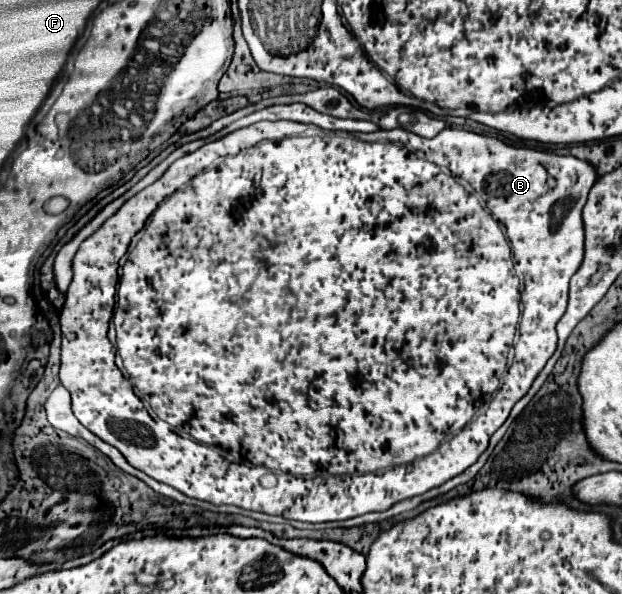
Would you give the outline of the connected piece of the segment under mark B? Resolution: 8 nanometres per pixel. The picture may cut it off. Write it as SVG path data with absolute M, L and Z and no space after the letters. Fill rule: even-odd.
M277 120L257 122L247 128L239 128L219 140L207 142L193 154L179 158L157 182L129 198L117 214L113 214L91 238L79 246L73 258L73 280L61 310L59 370L61 385L71 392L73 414L93 434L113 444L131 466L143 470L163 484L177 488L189 498L205 500L217 506L233 504L245 510L283 516L287 520L330 522L355 518L367 512L383 512L399 500L437 488L477 462L477 458L487 450L493 432L499 430L501 424L509 418L511 408L527 394L533 380L555 352L555 324L567 308L569 280L583 262L585 230L581 210L597 178L599 176L595 166L575 156L559 156L523 145L511 146L497 138L455 128L445 128L429 140L407 130L353 134L323 128L319 130L313 124ZM141 228L141 238L123 264L117 292L117 310L113 316L117 330L117 352L129 374L127 380L115 366L115 350L107 338L107 330L115 305L119 258L127 252L131 238ZM515 274L523 282L521 294L517 294L522 313L515 360L507 370L507 354L513 346L515 324L519 320L517 316L507 316L507 312L515 312L507 302L507 294L513 290L513 282L519 280ZM265 476L273 476L275 482L265 484Z

